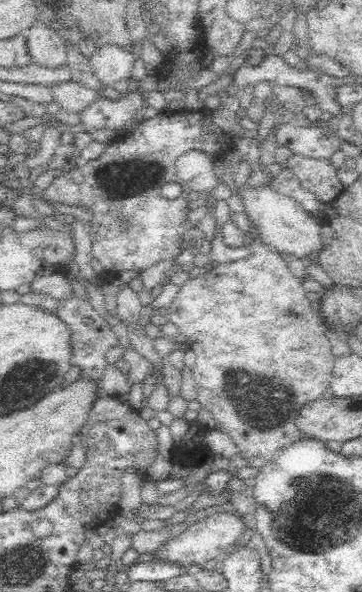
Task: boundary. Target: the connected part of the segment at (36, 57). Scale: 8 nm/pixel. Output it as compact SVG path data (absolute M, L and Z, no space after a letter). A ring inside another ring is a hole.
M40 20L21 33L27 43L31 61L42 67L55 68L67 61L67 45L62 34Z

